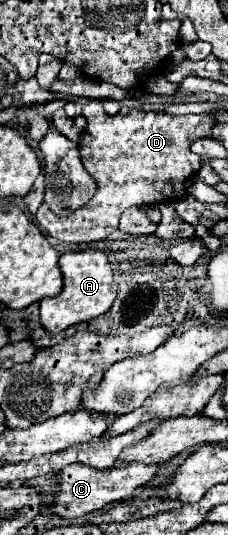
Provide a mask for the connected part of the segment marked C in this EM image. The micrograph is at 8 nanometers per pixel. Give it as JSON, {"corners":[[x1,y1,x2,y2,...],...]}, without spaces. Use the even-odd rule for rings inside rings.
{"corners":[[138,461,118,465,118,467,112,467,112,469,104,469,104,471,88,467,84,463,72,463,72,465,68,465,60,471,60,489,58,489,58,497,54,501,56,505,54,505,52,511,56,515,74,519,74,517,86,515,90,511,102,509,108,503,132,499,136,495,138,487,150,483,158,475,160,469,162,469,162,463,146,465,146,463,138,463]]}

